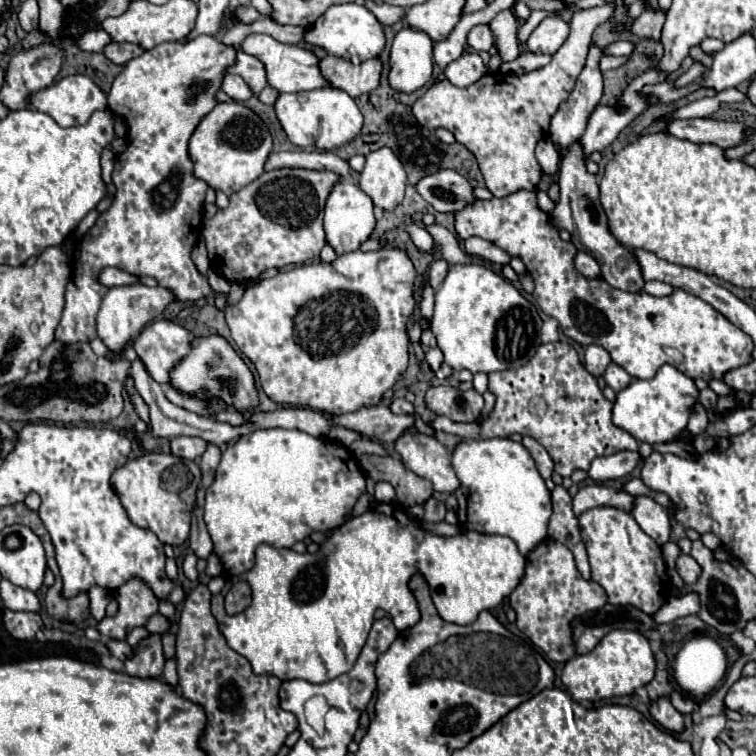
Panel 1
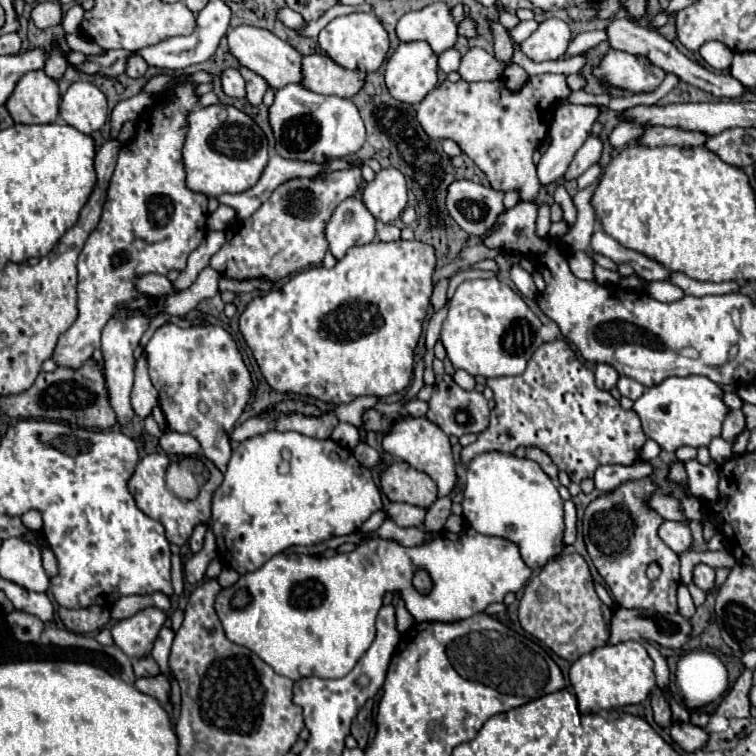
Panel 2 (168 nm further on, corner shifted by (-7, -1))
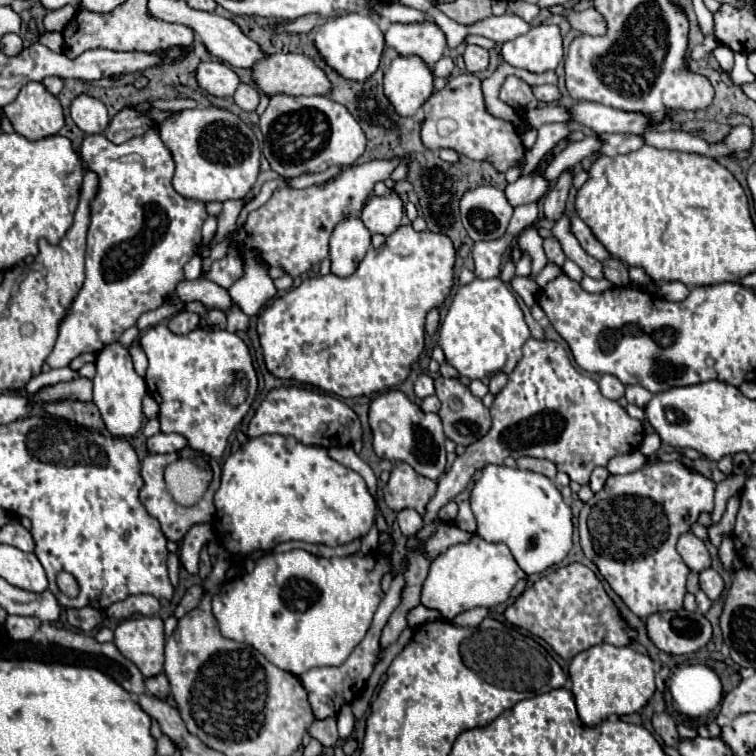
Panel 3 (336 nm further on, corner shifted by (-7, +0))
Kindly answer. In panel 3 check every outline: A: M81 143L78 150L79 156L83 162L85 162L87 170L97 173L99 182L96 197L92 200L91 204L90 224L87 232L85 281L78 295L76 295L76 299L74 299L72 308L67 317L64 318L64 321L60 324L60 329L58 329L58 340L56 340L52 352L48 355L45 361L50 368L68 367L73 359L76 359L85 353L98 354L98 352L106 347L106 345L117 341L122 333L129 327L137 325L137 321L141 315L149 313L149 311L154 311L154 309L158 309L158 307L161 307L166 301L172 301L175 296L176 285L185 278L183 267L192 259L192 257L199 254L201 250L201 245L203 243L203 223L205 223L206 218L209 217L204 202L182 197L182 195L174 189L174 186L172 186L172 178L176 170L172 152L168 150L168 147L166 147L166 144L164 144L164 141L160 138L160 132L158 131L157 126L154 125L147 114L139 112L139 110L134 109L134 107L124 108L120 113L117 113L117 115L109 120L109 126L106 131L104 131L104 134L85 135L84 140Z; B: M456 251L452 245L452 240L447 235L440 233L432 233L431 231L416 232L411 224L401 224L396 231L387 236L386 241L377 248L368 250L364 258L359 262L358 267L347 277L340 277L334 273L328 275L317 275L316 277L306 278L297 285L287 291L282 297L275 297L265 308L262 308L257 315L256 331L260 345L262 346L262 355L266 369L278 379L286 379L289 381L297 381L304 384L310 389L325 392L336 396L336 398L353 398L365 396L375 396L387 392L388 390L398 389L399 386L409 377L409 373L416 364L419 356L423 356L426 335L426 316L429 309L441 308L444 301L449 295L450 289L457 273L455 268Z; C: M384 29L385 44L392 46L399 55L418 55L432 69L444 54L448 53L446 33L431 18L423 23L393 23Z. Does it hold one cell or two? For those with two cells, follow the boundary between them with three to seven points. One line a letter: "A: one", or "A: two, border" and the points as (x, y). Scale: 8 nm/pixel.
A: two, border (153, 126), (149, 126), (142, 133), (134, 135), (120, 144), (110, 141), (102, 134)
B: one
C: one

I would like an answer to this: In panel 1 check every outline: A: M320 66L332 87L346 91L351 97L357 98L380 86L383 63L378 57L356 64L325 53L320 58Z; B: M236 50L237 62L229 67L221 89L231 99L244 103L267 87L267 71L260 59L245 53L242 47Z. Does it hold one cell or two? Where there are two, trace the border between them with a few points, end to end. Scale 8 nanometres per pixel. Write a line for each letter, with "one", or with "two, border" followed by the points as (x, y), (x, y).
A: one
B: two, border (228, 74), (238, 74), (254, 95)

